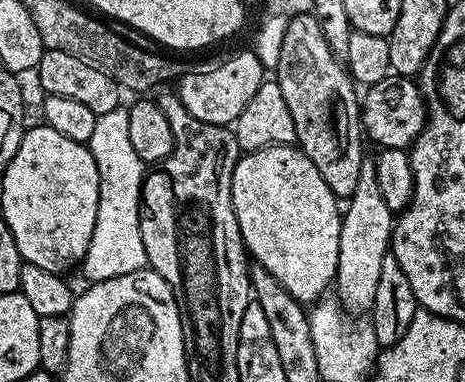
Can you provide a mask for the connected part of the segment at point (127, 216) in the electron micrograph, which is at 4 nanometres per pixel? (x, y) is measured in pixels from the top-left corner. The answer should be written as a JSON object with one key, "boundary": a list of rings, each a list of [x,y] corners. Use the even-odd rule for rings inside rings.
{"boundary":[[[125,106],[113,107],[108,113],[98,116],[88,146],[100,173],[100,201],[96,229],[92,229],[92,241],[88,245],[86,258],[80,264],[80,271],[87,275],[90,283],[99,283],[112,277],[136,273],[147,266],[144,237],[140,237],[144,164],[140,157],[136,157],[136,149],[132,149]]]}

